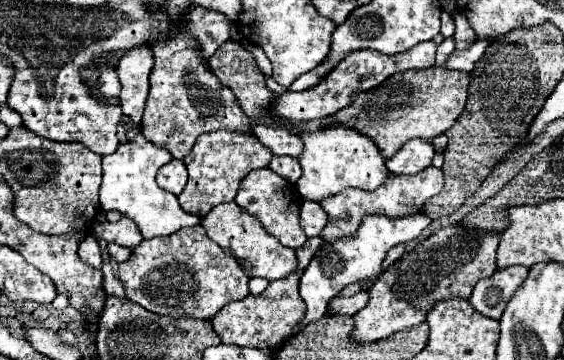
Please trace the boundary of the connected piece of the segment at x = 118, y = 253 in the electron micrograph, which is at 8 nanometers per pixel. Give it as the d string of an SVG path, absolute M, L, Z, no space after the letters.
M109 243L109 245L107 245L107 251L109 251L109 255L111 255L111 259L113 259L115 263L123 263L123 261L127 261L129 255L131 255L131 249L129 249L129 247L121 247L121 245L115 245L115 243Z

